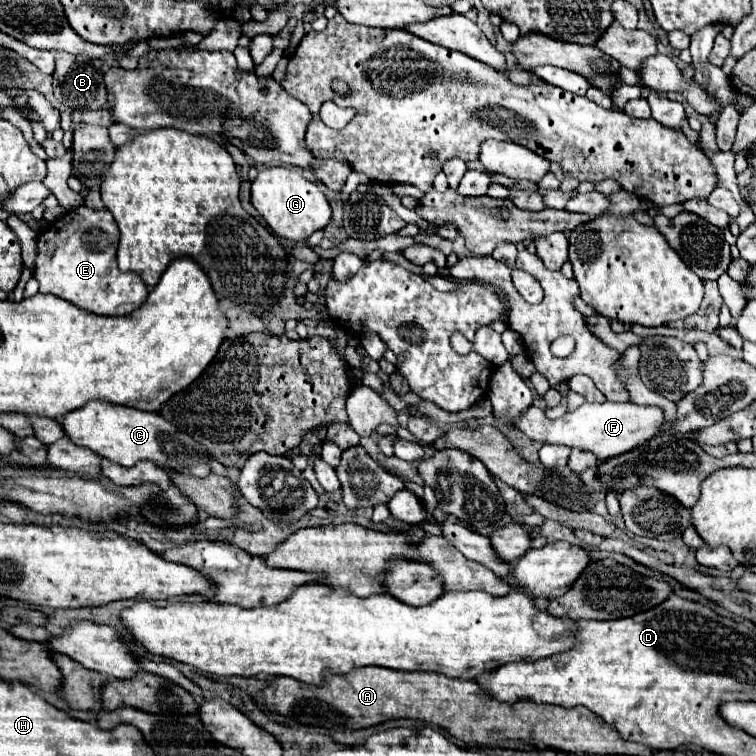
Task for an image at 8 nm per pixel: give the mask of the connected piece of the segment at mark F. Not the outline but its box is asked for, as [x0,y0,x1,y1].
[518,402,664,460]

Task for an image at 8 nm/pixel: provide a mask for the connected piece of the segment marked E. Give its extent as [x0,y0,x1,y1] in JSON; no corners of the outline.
[34,206,148,316]

